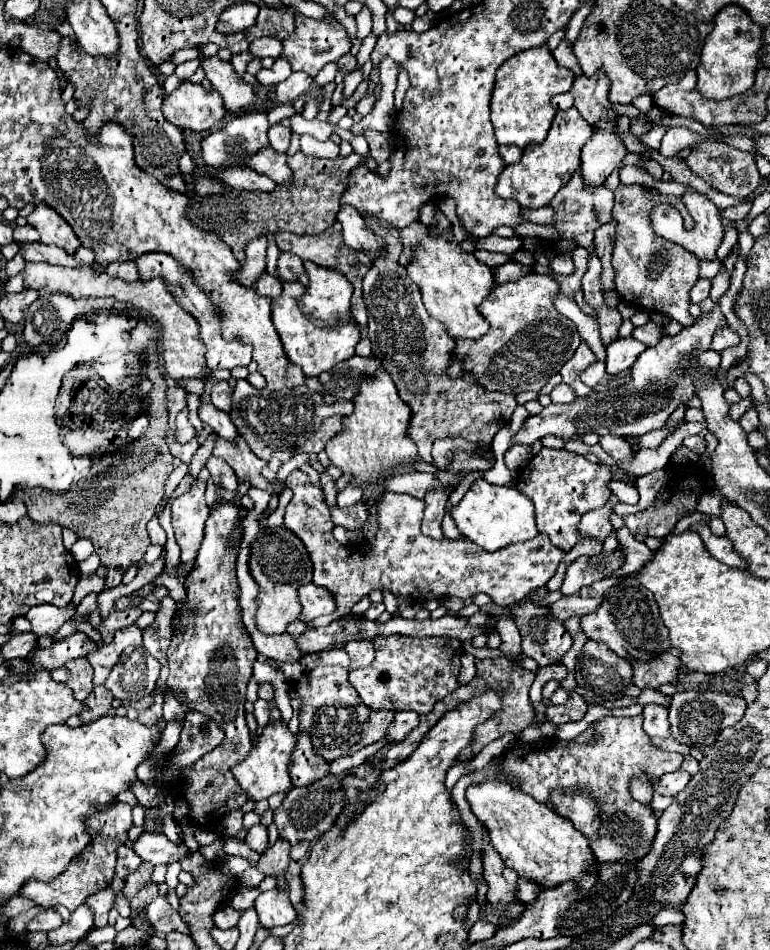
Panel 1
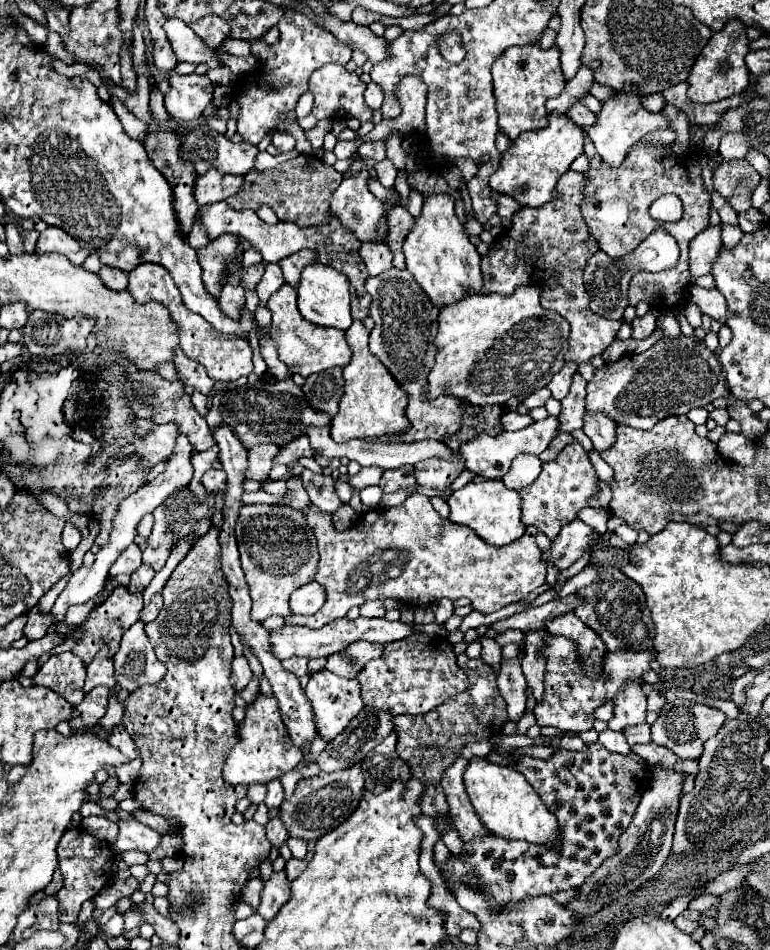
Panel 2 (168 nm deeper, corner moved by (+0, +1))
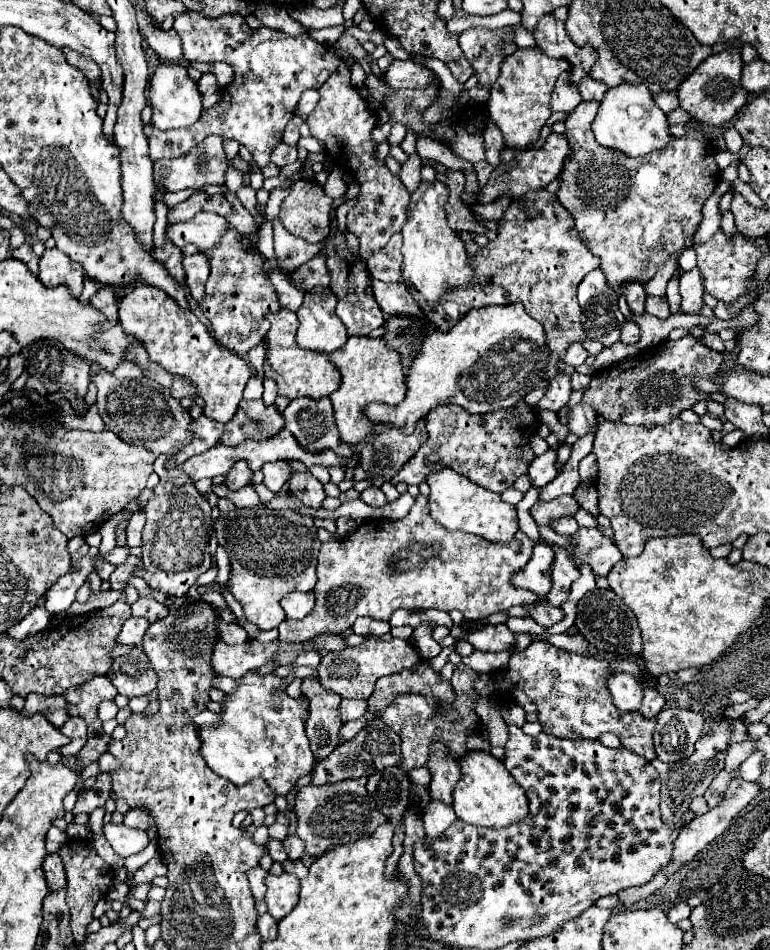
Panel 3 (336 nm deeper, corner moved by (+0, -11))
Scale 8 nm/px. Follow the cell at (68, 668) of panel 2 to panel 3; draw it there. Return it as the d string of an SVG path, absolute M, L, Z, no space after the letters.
M32 693L26 697L26 703L24 703L24 709L22 709L22 715L24 717L32 717L36 713L44 715L56 729L60 729L66 721L68 721L68 715L66 715L66 699L62 695L54 695L54 697L46 697L46 695L38 695L38 693Z

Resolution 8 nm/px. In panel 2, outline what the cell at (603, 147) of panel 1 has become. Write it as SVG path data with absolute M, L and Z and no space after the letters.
M620 93L614 101L604 103L602 111L596 115L598 121L594 127L590 127L586 133L590 137L590 141L596 147L596 153L600 155L602 163L610 165L610 167L620 167L620 163L624 161L628 149L632 145L636 145L648 131L654 129L666 129L668 127L668 119L660 113L650 113L640 105L640 97L638 95L624 95Z

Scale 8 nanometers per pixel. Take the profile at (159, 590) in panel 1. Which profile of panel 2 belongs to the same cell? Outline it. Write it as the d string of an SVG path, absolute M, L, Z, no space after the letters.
M142 565L136 573L132 573L132 577L130 577L130 591L132 593L144 593L144 589L150 585L150 581L154 579L154 571L148 567L148 565Z

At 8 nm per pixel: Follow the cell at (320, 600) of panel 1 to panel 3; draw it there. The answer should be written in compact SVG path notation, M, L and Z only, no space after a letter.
M288 593L280 605L286 617L304 619L314 609L314 593Z

